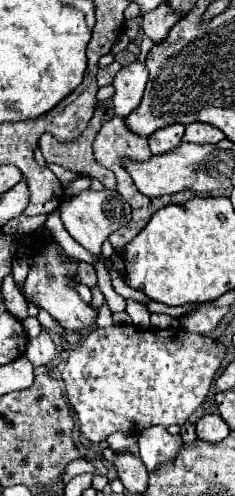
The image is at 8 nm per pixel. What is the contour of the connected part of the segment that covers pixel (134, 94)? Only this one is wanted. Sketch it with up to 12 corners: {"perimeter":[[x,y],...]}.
{"perimeter":[[130,63],[114,79],[114,113],[140,105],[148,69]]}

